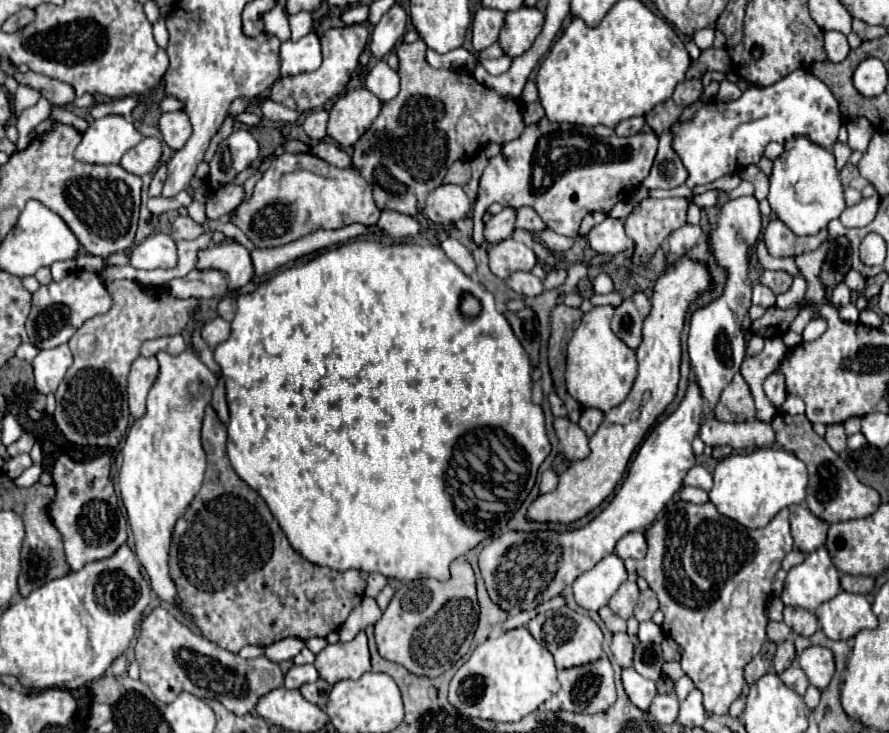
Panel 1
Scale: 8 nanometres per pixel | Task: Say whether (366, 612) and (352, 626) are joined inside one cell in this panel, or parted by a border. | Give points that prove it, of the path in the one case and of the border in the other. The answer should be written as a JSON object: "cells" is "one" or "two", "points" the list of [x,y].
{"cells":"one","points":[[362,622]]}

